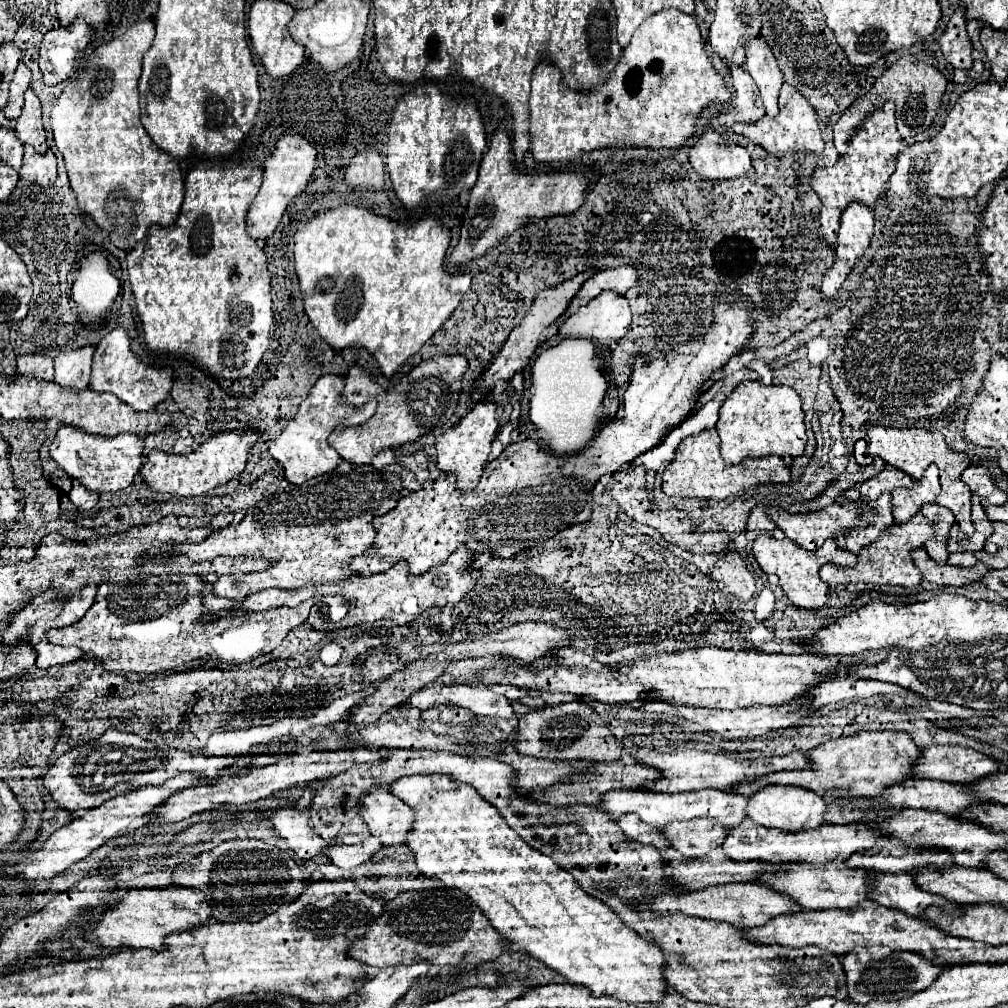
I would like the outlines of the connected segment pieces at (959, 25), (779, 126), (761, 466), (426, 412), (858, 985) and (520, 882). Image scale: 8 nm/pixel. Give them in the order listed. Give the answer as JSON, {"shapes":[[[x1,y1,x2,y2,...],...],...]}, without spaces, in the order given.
{"shapes":[[[959,6,953,12,951,20,947,22,943,36,939,38,939,48,945,56,945,60,949,64,953,64,953,68,963,68,963,70,971,68,971,64,973,64,971,42,969,42,967,32,965,32,965,10,963,10,963,6]],[[783,84,779,94,779,114,777,118,761,118,751,124,733,124,733,130,753,142,757,142,767,152,785,152,785,150,823,150,825,142,821,138,819,122,815,108,809,104,805,96,801,96,791,84]],[[703,430,697,436,685,438,675,458,663,470,663,492,667,496,689,496,689,498,709,498,709,500,725,500,729,496,737,496,747,492,751,486,759,486,769,480,789,478,791,470,785,460,777,454,767,454,765,458,747,458,741,464,725,464,719,452,719,436,717,430]],[[461,354,433,356,413,366,399,384,391,386,387,392,379,392,379,384,369,378,361,366,349,366,345,376,345,398,349,402,367,402,371,398,377,398,379,406,377,412,357,428,337,426,329,436,329,446,351,464,369,464,381,448,397,448,405,442,417,440,423,434,429,434,435,428,441,428,457,408,465,370,467,358]],[[873,946,873,948,853,948,843,954,843,966,849,982,849,998,857,1004,867,1004,873,998,883,1000,901,1000,909,994,917,994,917,990,927,990,941,974,941,966,937,962,929,962,925,956,893,950,889,946]],[[413,774,393,782,389,792,415,812,413,832,409,832,405,844,413,850,417,868,423,876,439,878,445,886,467,894,501,936,519,944,529,956,545,962,571,984,589,988,593,996,613,996,627,1002,661,1002,667,992,667,980,663,976,665,956,659,946,637,936,637,932,627,928,607,904,585,894,575,878,567,870,561,870,551,856,531,848,473,786,455,782,445,774]]]}

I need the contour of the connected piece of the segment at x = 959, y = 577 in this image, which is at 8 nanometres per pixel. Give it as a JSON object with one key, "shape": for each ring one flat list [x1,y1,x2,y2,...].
{"shape":[[923,548,913,550,911,554,915,566,921,570,921,576,933,584,939,586,965,586,981,580,987,572,987,566,975,564,971,568,963,566,951,566,951,564,939,564,929,558,929,554]]}

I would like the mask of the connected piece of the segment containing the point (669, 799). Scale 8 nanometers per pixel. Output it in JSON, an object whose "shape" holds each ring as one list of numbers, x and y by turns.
{"shape":[[613,790,603,794,599,810,607,812,611,820,621,818,621,814,639,814,639,818,655,828,667,826,675,820,691,820,691,818,709,818,711,822,723,824,727,828,739,826,747,816,747,796,741,794,727,794,721,790,693,790,685,794,659,794,659,792,643,792,643,790]]}

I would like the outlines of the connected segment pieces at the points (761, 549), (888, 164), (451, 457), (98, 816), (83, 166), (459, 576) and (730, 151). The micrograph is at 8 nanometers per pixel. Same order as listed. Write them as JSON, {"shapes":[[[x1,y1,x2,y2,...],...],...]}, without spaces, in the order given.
{"shapes":[[[757,536,753,542,753,556,761,570,765,574,775,574,779,578,779,584,785,592,785,596,799,608,807,610,819,610,827,604,829,598,829,586,819,578,819,568,823,564,837,564,837,566,853,566,857,562,857,556,853,552,841,550,835,540,825,540,821,548,815,552,807,552,801,546,797,546,793,540,783,538,769,538,769,536]],[[885,102,859,126,859,130,855,132,855,136,849,142,847,152,843,156,839,156,835,166,815,168,809,184,817,192,821,204,823,204,819,222,821,222,823,238,829,244,835,244,835,240,837,240,839,216,849,202,857,200,867,206,875,206,877,198,883,194,885,182,895,172,895,162,901,152,901,142,903,142,903,138,895,124,895,106,893,106,893,102]],[[477,402,473,410,469,410,453,428,449,428,437,438,437,466,443,472,457,474,457,484,461,490,473,490,477,486,491,452,491,442,499,432,499,426,499,408,493,402]],[[179,774,173,776,169,780,165,780,161,786,143,786,139,790,133,790,129,794,111,798,109,802,105,802,99,808,87,810,83,816,71,820,69,824,65,824,63,828,59,828,57,832,53,832,49,836,40,850,31,852,29,856,19,858,13,866,5,866,3,874,11,876,11,878,23,878,23,880,45,880,45,878,53,878,61,872,65,872,71,864,87,858,93,850,97,850,101,844,105,844,107,840,111,840,115,834,127,830,131,824,139,824,141,820,145,822,145,816,151,814,159,804,163,804,171,794,185,790,189,786,197,786,197,784,211,784,215,780,209,778,193,778,193,774]],[[139,20,129,30,111,42,105,42,93,50,87,58,83,70,75,74,73,80,67,82,61,96,57,98,51,110,51,128,55,136,55,144,65,158,67,174,71,180,71,188,77,194,77,204,83,212,87,212,99,228,111,234,111,242,123,250,133,250,133,246,145,236,147,228,153,224,171,226,179,216,179,208,183,204,183,174,179,162,175,158,167,158,155,142,147,136,141,120,139,120,139,74,141,74,141,58,149,50,155,38,153,20]],[[465,546,457,548,451,556,449,562,435,566,433,570,425,572,423,576,409,574,409,564,407,562,397,562,389,572,373,574,373,576,353,576,347,582,339,584,307,584,297,590,281,590,281,588,269,588,263,592,255,592,247,596,241,604,241,612,251,612,251,610,269,610,277,606,297,606,309,596,327,596,327,594,339,594,351,600,347,617,339,622,339,626,346,628,361,624,373,624,375,620,391,619,395,624,409,624,413,622,421,612,425,612,431,606,447,606,447,604,457,604,463,600,465,592,475,588,475,582,481,576,481,570,475,570,473,564,473,550,465,550]],[[705,126,703,136,691,146,689,162,705,180,737,178,751,168,749,152,741,144,727,142,711,126]]]}

